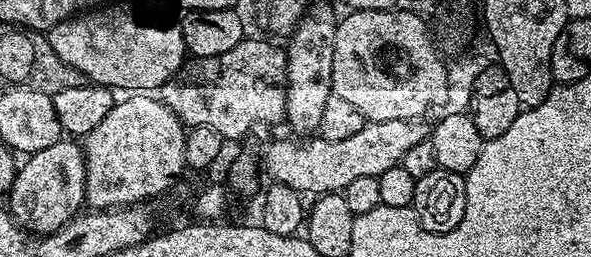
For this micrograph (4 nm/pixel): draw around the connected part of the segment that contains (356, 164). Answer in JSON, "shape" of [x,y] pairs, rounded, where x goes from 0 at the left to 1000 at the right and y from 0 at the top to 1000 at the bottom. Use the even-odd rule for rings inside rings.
{"shape":[[[716,459],[618,475],[616,494],[585,533],[585,549],[552,549],[540,533],[513,549],[501,533],[467,541],[448,580],[443,650],[459,708],[491,720],[491,735],[528,755],[528,767],[579,751],[604,689],[640,685],[653,673],[653,658],[675,650],[697,568],[726,537],[728,494],[717,475]]]}

